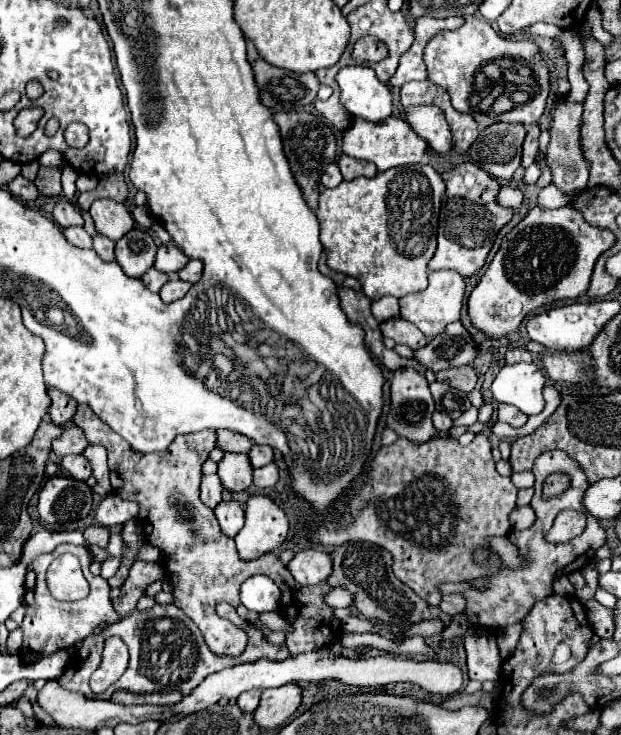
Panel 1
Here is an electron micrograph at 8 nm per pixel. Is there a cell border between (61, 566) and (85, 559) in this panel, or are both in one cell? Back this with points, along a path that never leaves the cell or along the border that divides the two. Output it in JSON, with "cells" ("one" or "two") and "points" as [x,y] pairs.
{"cells":"two","points":[[89,587],[79,558],[70,552],[65,552],[56,557],[50,563],[46,573]]}

